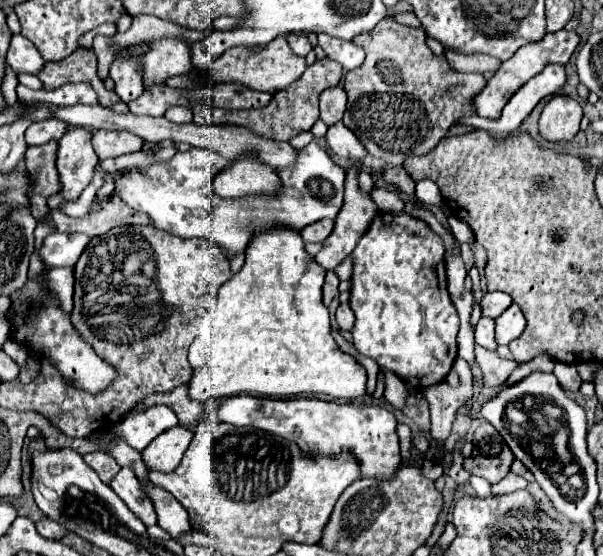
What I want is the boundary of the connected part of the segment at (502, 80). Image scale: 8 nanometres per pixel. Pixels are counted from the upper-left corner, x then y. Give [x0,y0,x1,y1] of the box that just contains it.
[472,31,580,119]

